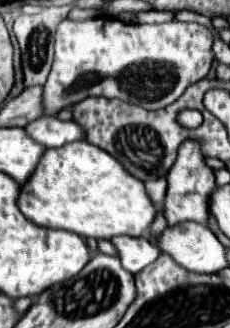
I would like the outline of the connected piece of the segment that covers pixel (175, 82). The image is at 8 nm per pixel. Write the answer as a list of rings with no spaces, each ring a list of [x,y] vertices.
[[[111,16],[63,20],[55,32],[55,60],[43,86],[43,114],[55,116],[87,96],[117,98],[145,110],[173,104],[187,86],[207,76],[213,34],[201,24],[125,24]]]

